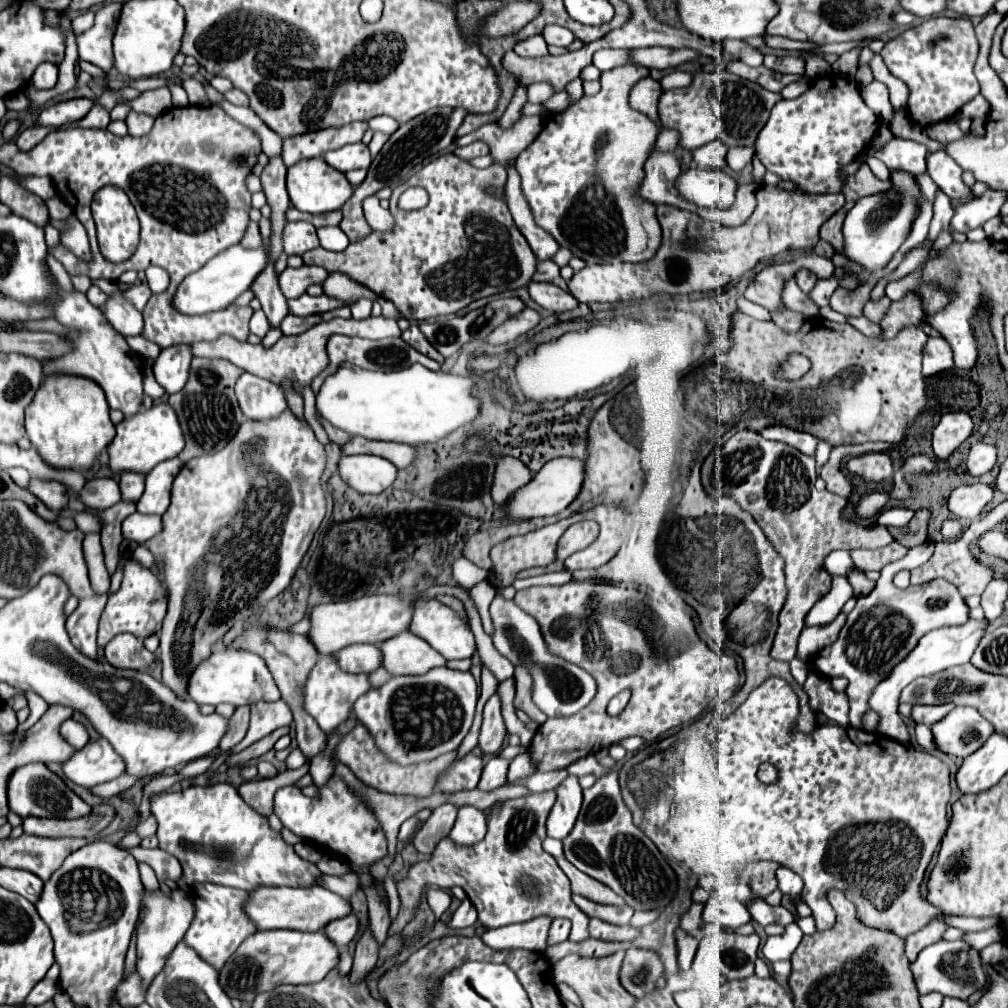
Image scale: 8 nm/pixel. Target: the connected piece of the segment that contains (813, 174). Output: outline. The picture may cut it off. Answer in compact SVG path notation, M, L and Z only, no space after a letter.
M831 74L815 80L803 96L795 100L781 100L775 104L769 122L759 132L755 152L769 172L777 174L783 182L793 182L797 190L805 194L835 194L843 190L847 180L841 174L843 166L851 164L861 152L869 148L879 124L881 122L875 112L871 112L871 108L867 108L867 104L863 102L857 82L853 78Z

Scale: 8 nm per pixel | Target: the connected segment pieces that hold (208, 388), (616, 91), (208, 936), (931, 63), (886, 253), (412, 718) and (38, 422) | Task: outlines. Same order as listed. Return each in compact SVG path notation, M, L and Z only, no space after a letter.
M193 358L189 382L181 392L169 396L169 404L175 408L185 436L185 448L179 454L179 460L187 462L195 456L219 452L237 434L239 426L245 420L233 392L233 386L239 376L241 372L231 372L231 362L227 360Z
M635 64L603 72L599 78L601 92L595 96L583 96L565 112L551 114L531 148L519 156L521 192L537 226L549 232L561 248L571 250L573 256L585 260L587 264L647 262L655 256L661 244L661 226L655 218L655 206L635 196L635 186L639 186L639 180L643 178L643 164L653 152L655 138L661 130L627 102L631 86L645 74L645 68Z
M195 882L191 884L191 900L195 904L195 918L189 930L183 936L183 942L193 948L205 962L209 962L215 970L221 970L229 956L239 948L239 944L257 932L255 922L247 916L245 904L249 898L247 890L237 890L213 882Z
M949 16L929 18L889 40L881 50L881 58L889 72L909 88L907 112L911 120L923 128L949 120L963 104L979 94L979 82L975 78L977 54L979 42L971 20Z
M905 170L891 172L891 188L873 196L861 198L845 216L843 222L843 256L861 264L865 274L859 274L859 282L865 284L867 278L879 270L883 270L891 258L897 254L901 244L907 240L915 218L919 216L919 204L923 196L917 186L915 174Z
M431 668L423 676L391 676L381 688L371 688L353 706L357 720L371 732L375 746L395 764L409 766L455 750L467 736L479 690L471 672Z
M51 376L43 380L25 410L25 428L39 456L57 470L91 470L101 450L107 450L115 438L103 390L93 380L81 380L79 376Z

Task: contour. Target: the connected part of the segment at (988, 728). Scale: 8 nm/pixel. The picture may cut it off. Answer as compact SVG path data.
M957 706L933 724L931 732L939 752L965 758L977 752L995 730L975 708Z

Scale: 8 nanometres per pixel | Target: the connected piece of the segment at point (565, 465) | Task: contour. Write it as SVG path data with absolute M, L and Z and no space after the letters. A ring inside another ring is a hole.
M553 458L549 460L531 480L531 484L527 484L527 488L523 488L523 492L519 492L519 496L515 496L515 500L511 500L509 504L509 512L513 520L529 520L535 516L553 516L563 512L583 490L587 478L587 470L583 460L579 458Z

